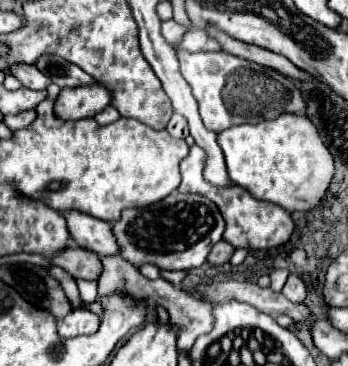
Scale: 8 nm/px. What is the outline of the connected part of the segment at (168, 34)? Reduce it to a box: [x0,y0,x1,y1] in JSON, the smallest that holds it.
[162,19,186,45]

